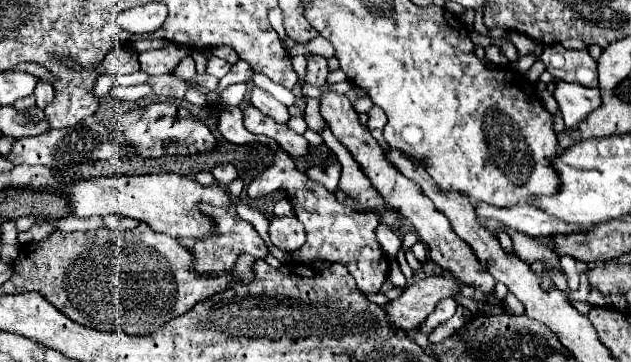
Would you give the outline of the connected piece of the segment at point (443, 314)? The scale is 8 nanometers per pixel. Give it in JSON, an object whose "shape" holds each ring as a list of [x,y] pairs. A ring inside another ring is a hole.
{"shape":[[[443,299],[441,303],[437,303],[435,311],[431,313],[431,317],[425,319],[425,323],[421,325],[421,331],[431,333],[437,325],[445,323],[447,319],[451,319],[453,313],[455,313],[455,309],[457,309],[457,301],[455,301],[455,299]]]}

